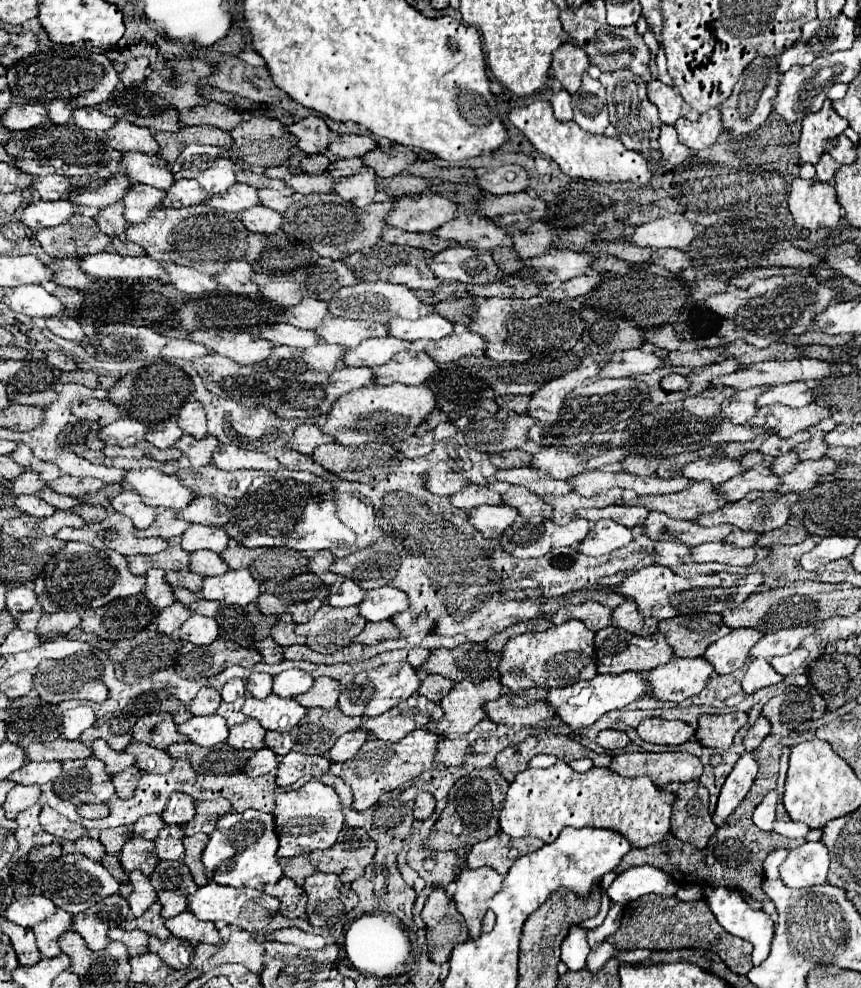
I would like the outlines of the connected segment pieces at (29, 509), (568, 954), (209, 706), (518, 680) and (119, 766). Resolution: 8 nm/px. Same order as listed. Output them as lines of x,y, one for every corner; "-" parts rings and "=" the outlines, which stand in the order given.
18,496
16,508
20,508
24,514
30,514
30,516
52,516
54,514
54,508
48,506
44,500
40,500
38,496
=
572,924
568,936
562,942
562,962
568,966
568,970
582,970
586,966
586,956
590,952
588,944
588,928
582,928
580,924
=
202,686
200,692
196,694
196,698
190,702
188,710
194,716
206,716
206,714
214,714
218,710
220,702
222,702
220,692
214,686
=
568,620
560,626
550,626
544,632
526,632
508,640
500,660
500,680
512,692
532,686
570,686
578,680
596,676
596,654
594,654
594,630
580,620
=
102,738
100,740
94,740
92,742
92,750
94,750
94,756
100,758
104,764
106,764
106,772
108,774
118,774
122,772
124,768
132,766
136,762
136,756
124,752
124,750
112,750
108,746
108,742
104,742

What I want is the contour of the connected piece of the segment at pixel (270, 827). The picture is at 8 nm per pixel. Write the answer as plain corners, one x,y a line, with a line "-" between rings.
260,810
230,812
218,820
210,842
202,852
202,862
206,866
206,876
218,884
228,886
246,886
246,888
264,888
266,884
276,884
284,870
276,856
278,838
274,816

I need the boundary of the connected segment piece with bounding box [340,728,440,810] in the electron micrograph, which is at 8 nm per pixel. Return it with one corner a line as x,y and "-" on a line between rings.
424,728
410,732
406,738
400,742
384,742
384,740
368,740
360,752
342,764
342,774
340,778
352,786
354,792
354,810
366,810
376,804
376,800
400,784
418,778
424,770
428,770
434,762
434,756
438,752
438,740
434,732
428,732

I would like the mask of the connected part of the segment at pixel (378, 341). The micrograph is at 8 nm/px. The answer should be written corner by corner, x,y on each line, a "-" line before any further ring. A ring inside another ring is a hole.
384,336
384,338
368,338
356,348
348,350
344,356
346,366
368,366
376,368
392,360
396,352
404,352
412,346
410,340
400,340
394,336

